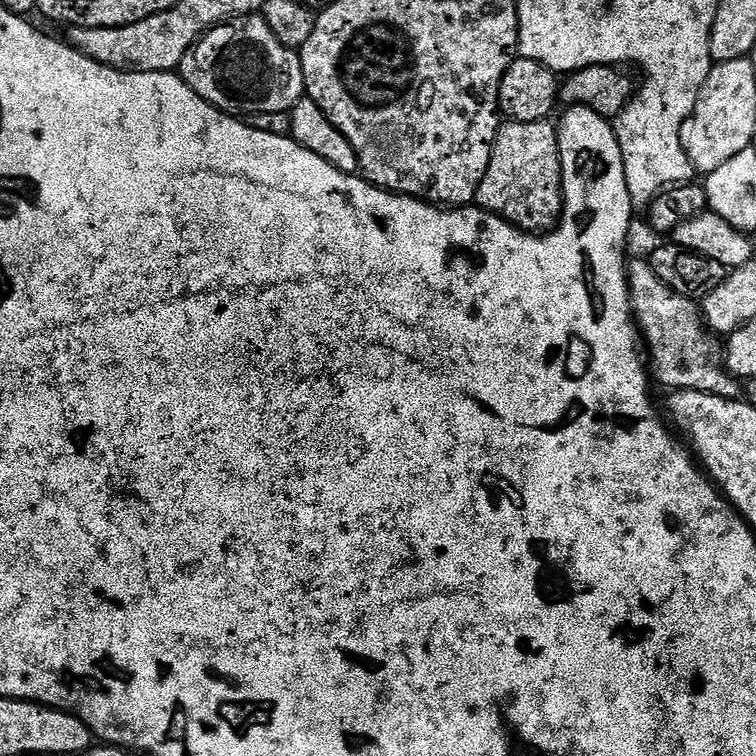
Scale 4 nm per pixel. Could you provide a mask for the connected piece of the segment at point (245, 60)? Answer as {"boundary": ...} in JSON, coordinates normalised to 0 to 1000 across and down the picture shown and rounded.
{"boundary":[[[348,20],[308,21],[306,26],[275,38],[259,54],[257,67],[249,69],[239,82],[237,99],[245,111],[250,111],[275,138],[317,156],[341,151],[362,151],[364,148],[385,148],[386,142],[403,126],[402,99],[397,86],[397,75],[388,65],[373,61],[368,50],[352,34]]]}

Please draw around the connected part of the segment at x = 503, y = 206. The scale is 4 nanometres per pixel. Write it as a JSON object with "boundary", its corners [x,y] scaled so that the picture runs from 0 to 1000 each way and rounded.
{"boundary":[[[725,159],[712,161],[667,161],[661,165],[661,176],[651,194],[648,220],[643,225],[643,235],[632,246],[632,257],[628,269],[642,275],[644,280],[652,280],[655,286],[663,286],[665,291],[673,291],[692,307],[718,310],[735,299],[741,288],[741,279],[746,276],[746,226],[741,213],[741,194],[735,181],[737,165]]]}

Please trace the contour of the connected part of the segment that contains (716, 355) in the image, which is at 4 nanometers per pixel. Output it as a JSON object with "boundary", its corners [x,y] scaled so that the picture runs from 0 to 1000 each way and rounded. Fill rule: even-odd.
{"boundary":[[[841,344],[829,351],[831,389],[836,393],[836,417],[843,435],[854,456],[860,472],[860,492],[873,508],[880,508],[884,516],[909,516],[913,519],[942,519],[962,529],[972,529],[980,522],[981,508],[955,480],[955,455],[940,438],[934,437],[929,427],[929,413],[919,396],[889,386],[865,362],[861,348]]]}

